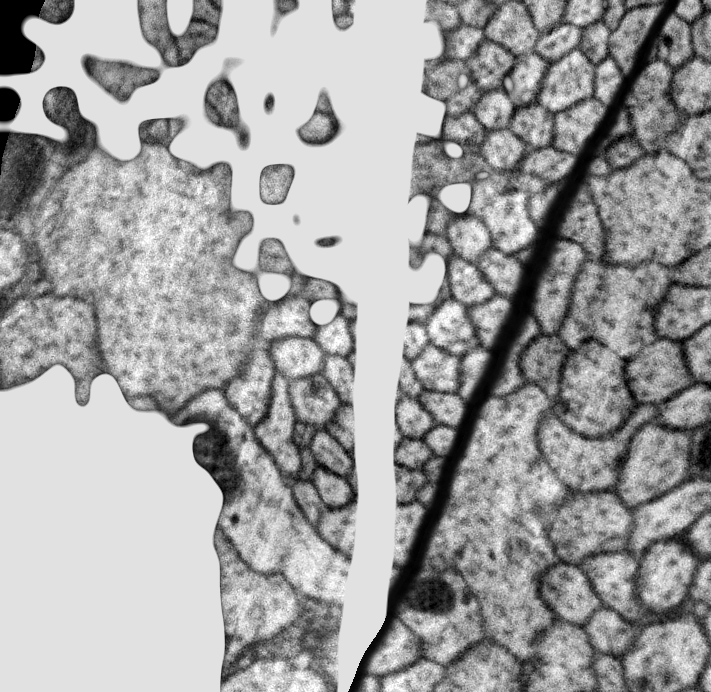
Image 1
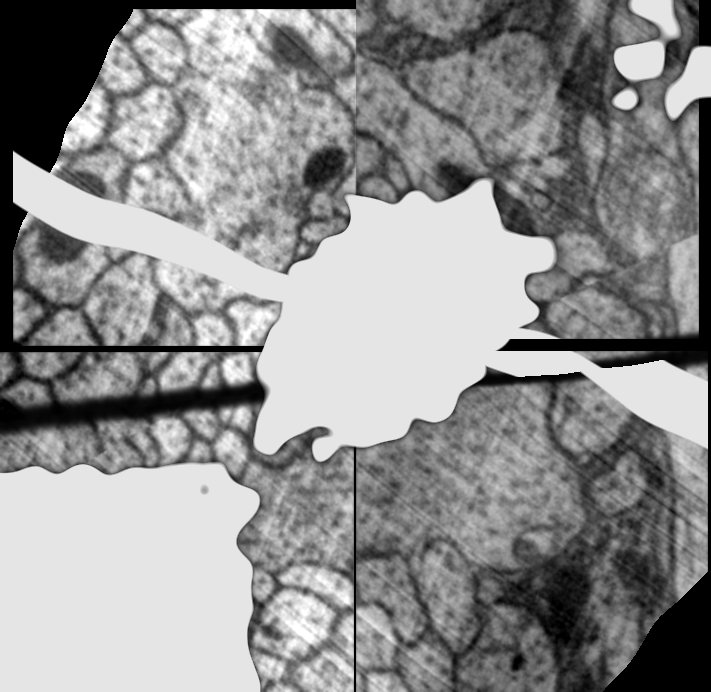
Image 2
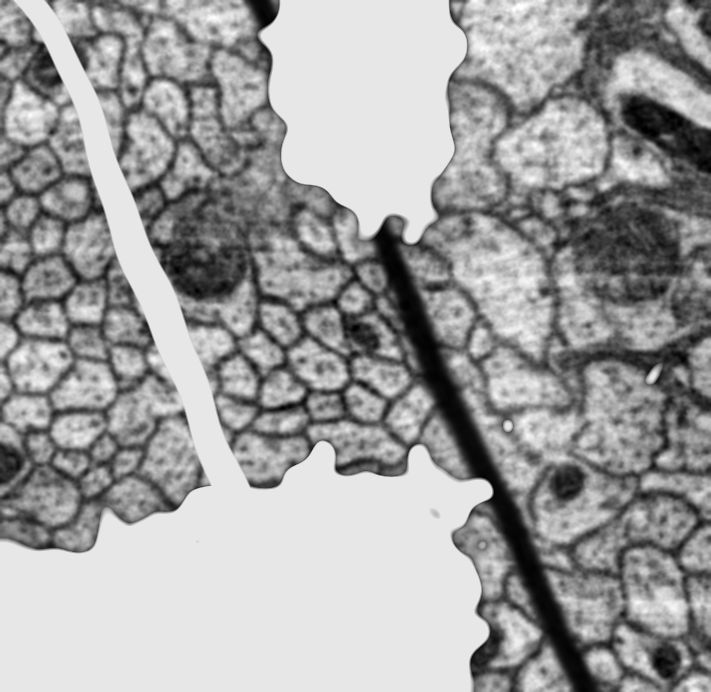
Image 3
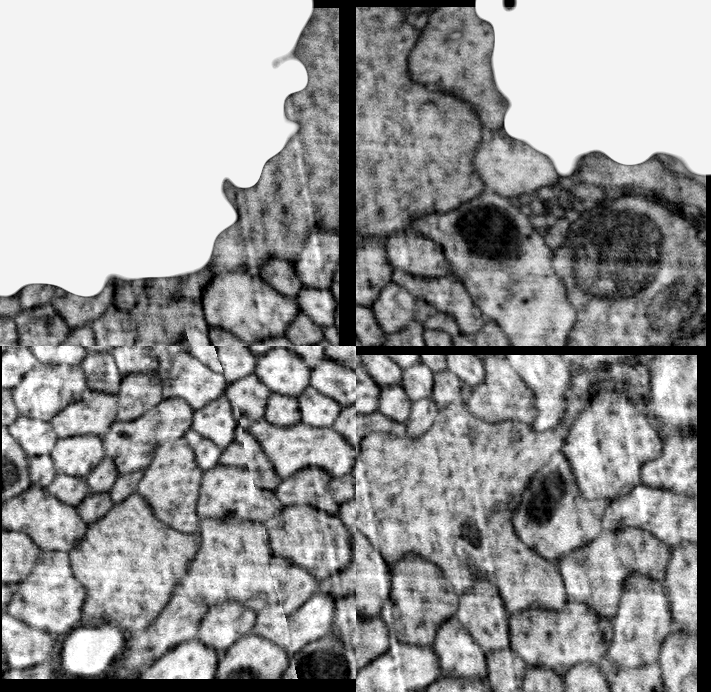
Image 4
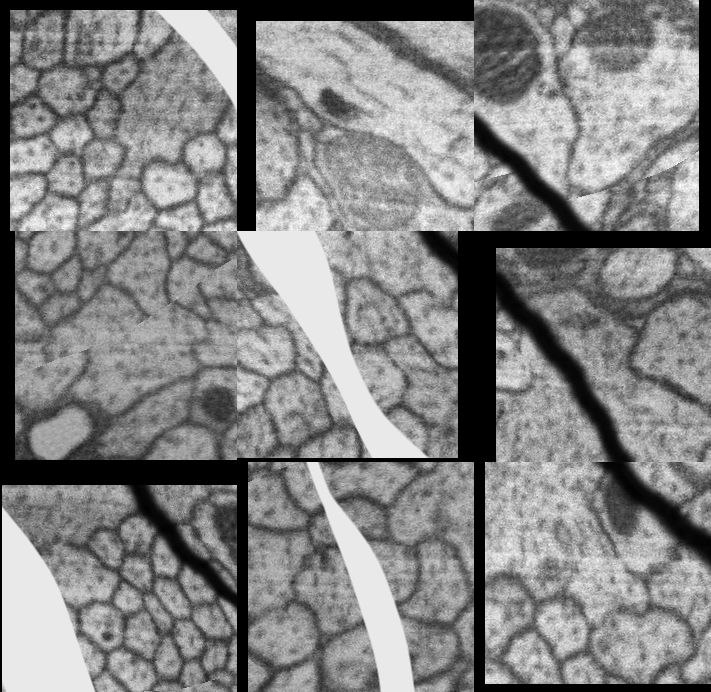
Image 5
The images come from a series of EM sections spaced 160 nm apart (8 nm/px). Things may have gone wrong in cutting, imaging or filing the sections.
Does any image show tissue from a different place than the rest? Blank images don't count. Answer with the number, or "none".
none

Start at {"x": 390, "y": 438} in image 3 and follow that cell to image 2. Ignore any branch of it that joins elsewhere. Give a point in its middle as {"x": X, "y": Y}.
{"x": 178, "y": 381}

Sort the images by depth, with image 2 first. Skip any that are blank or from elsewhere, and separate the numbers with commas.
2, 5, 1, 4, 3

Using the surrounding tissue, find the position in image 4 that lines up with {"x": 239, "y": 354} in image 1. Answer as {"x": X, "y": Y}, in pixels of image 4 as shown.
{"x": 388, "y": 239}

